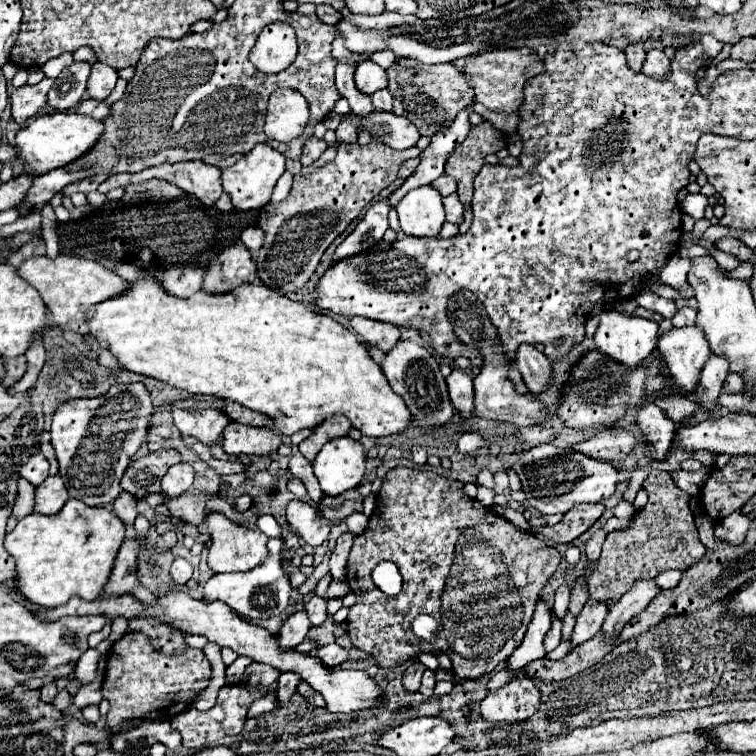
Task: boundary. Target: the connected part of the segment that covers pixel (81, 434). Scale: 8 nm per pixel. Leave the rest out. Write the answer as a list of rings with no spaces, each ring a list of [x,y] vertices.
[[[130,383],[112,387],[110,393],[96,399],[76,399],[58,407],[52,419],[52,447],[60,463],[60,477],[72,499],[86,503],[88,507],[104,507],[122,493],[120,477],[124,475],[134,453],[148,435],[148,419],[152,415],[152,399],[142,383]]]

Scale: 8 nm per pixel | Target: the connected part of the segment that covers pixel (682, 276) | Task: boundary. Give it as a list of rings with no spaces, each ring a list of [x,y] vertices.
[[[676,253],[669,257],[666,267],[660,271],[660,281],[672,285],[676,291],[682,293],[684,299],[692,297],[692,287],[688,285],[687,274],[691,267],[691,259],[681,258]]]

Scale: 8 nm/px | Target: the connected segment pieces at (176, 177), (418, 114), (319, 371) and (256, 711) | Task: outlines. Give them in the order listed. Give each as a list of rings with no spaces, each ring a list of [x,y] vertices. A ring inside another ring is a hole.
[[[182,161],[172,165],[158,165],[142,169],[140,173],[122,173],[122,175],[110,175],[102,185],[100,193],[108,193],[114,187],[130,185],[130,183],[144,183],[150,179],[164,179],[176,187],[180,187],[184,193],[196,195],[204,205],[214,207],[216,201],[222,195],[220,185],[220,169],[214,165],[206,165],[202,161]]]
[[[394,63],[388,67],[388,91],[394,97],[394,113],[412,121],[422,135],[434,135],[444,127],[450,127],[456,119],[456,113],[464,109],[464,103],[472,103],[472,87],[464,81],[464,75],[452,63],[402,67]]]
[[[140,277],[128,293],[92,307],[88,327],[94,337],[110,343],[110,351],[126,369],[160,379],[192,395],[214,395],[236,401],[274,419],[276,431],[282,435],[314,429],[336,413],[348,417],[362,435],[376,439],[412,427],[408,405],[392,391],[382,367],[368,355],[358,333],[342,327],[328,315],[314,313],[308,303],[292,301],[262,285],[246,283],[228,295],[198,291],[190,299],[176,299],[162,291],[152,277]]]
[[[269,692],[266,697],[258,699],[252,707],[250,707],[250,713],[248,717],[256,717],[256,715],[262,715],[262,713],[268,713],[277,706],[277,699],[274,692]]]

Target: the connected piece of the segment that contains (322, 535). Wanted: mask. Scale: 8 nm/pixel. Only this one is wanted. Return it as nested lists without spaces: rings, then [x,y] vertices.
[[[290,501],[286,507],[286,519],[290,527],[312,547],[322,545],[330,533],[330,521],[324,519],[320,509],[314,509],[310,503]]]

